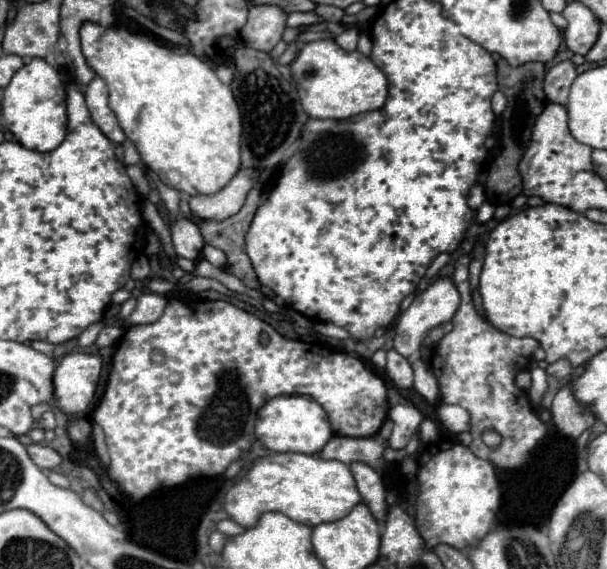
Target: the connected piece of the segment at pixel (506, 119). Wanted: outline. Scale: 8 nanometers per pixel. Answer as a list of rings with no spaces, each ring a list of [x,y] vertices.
[[[503,59],[497,63],[497,83],[499,91],[507,97],[507,109],[501,115],[501,149],[489,167],[489,177],[485,183],[485,195],[491,205],[505,205],[521,193],[521,175],[517,165],[531,139],[533,121],[547,105],[543,93],[543,77],[545,77],[543,63],[525,63],[521,67],[509,67]]]

